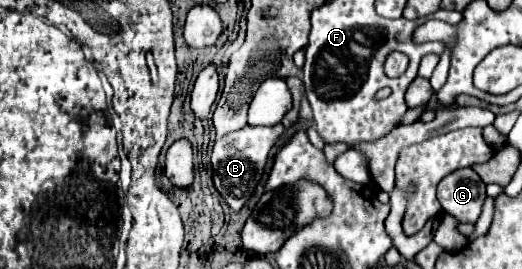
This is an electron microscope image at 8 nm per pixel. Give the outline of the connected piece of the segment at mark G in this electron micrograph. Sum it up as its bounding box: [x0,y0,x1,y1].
[437,167,485,223]

